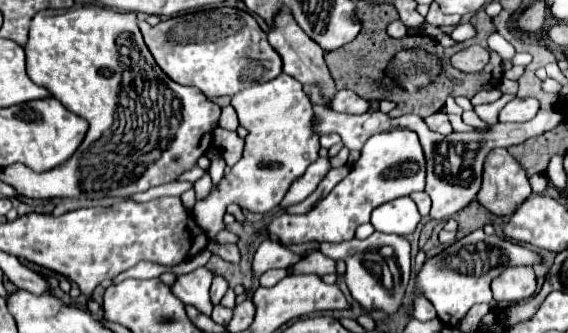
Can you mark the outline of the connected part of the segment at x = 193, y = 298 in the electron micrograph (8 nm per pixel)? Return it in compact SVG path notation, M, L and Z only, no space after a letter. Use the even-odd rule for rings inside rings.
M198 267L192 273L176 275L176 281L170 285L170 291L186 305L194 305L204 315L212 315L212 301L210 301L210 283L214 275L206 267Z

